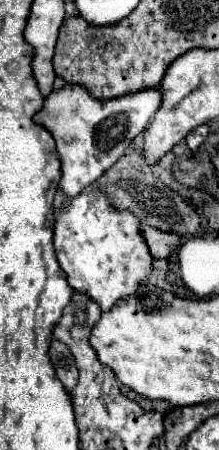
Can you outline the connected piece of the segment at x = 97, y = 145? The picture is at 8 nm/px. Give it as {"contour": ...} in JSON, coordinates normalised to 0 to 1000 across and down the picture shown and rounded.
{"contour":[[[329,184],[237,202],[164,251],[164,269],[192,273],[256,313],[256,331],[283,353],[274,420],[301,433],[347,433],[429,407],[566,344],[575,327],[676,287],[740,224],[749,211],[731,193],[667,193],[521,220],[438,220],[393,193]]]}

